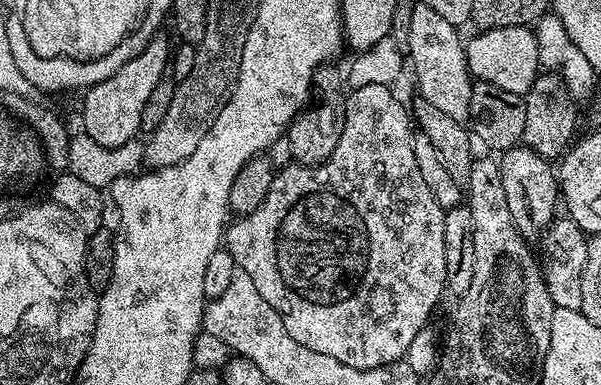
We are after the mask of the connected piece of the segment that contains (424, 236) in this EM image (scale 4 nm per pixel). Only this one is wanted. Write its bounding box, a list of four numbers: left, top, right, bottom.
[222,83,446,369]

